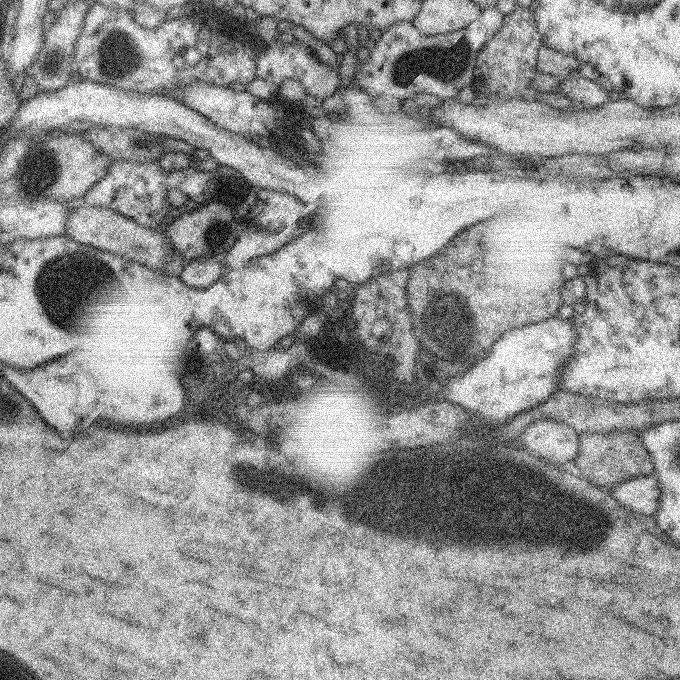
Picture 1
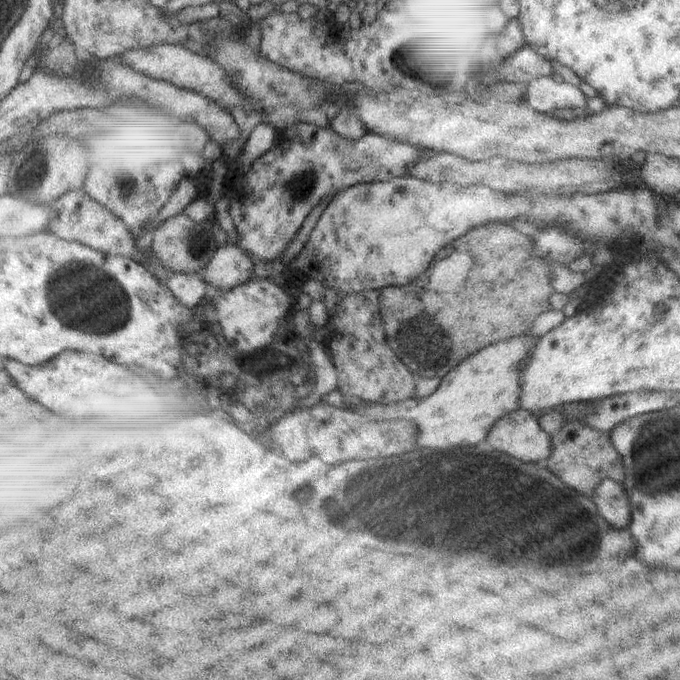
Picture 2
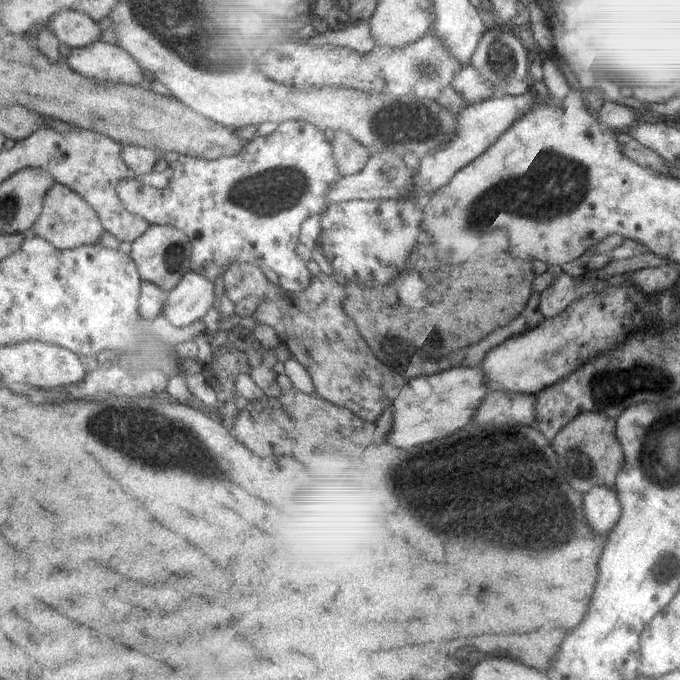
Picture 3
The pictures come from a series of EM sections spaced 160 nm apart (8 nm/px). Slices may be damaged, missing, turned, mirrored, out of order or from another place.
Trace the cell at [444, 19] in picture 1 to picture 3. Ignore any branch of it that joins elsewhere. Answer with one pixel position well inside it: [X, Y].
[403, 15]

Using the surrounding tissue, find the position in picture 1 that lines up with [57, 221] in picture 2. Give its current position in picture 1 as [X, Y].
[56, 221]

